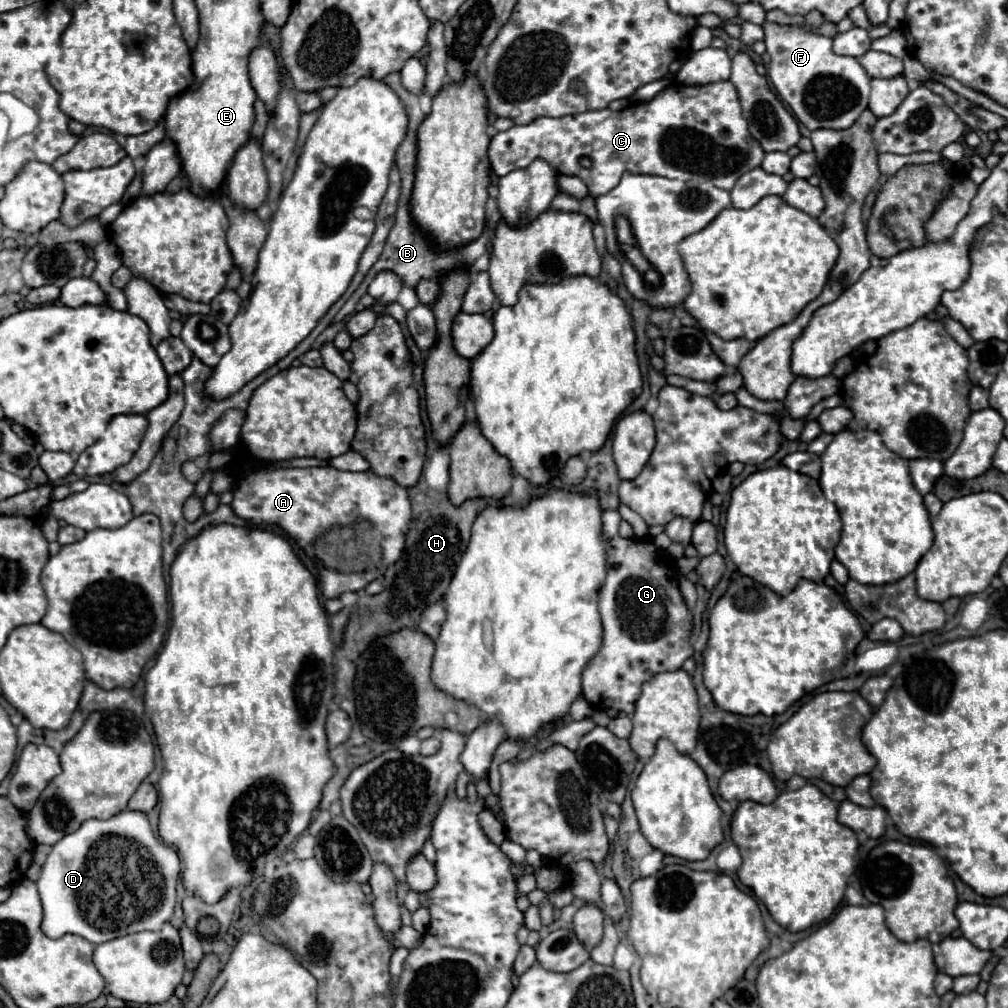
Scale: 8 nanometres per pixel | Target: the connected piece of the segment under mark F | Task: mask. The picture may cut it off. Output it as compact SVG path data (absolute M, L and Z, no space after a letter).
M764 22L764 44L766 52L772 60L767 65L767 76L780 98L792 108L794 116L812 132L818 128L828 130L846 130L850 128L858 116L868 108L870 94L870 78L860 62L852 56L836 56L832 52L832 38L806 34L800 26L780 26L772 22Z

